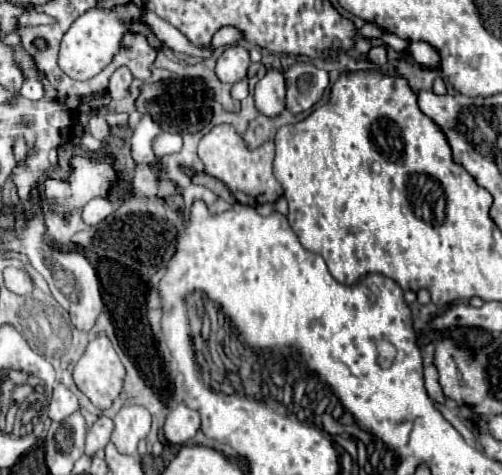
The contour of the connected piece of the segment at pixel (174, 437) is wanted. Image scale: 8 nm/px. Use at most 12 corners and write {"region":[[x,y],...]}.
{"region":[[172,409],[162,427],[172,445],[188,443],[200,429],[200,413]]}

